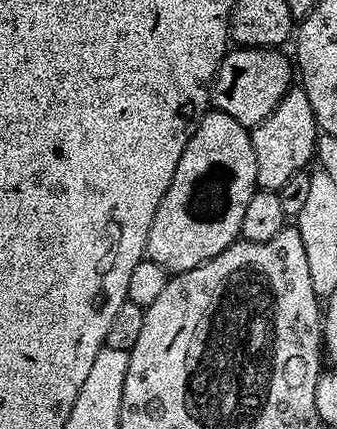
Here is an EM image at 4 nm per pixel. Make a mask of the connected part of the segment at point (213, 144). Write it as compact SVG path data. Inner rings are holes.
M206 112L195 134L191 134L183 150L183 158L179 158L179 166L175 166L175 178L171 178L171 186L167 186L163 202L159 202L159 210L155 210L155 218L147 234L146 257L163 266L166 272L176 274L215 258L215 254L223 254L223 250L227 250L227 246L234 244L240 237L243 213L256 191L255 150L250 129L222 112Z

